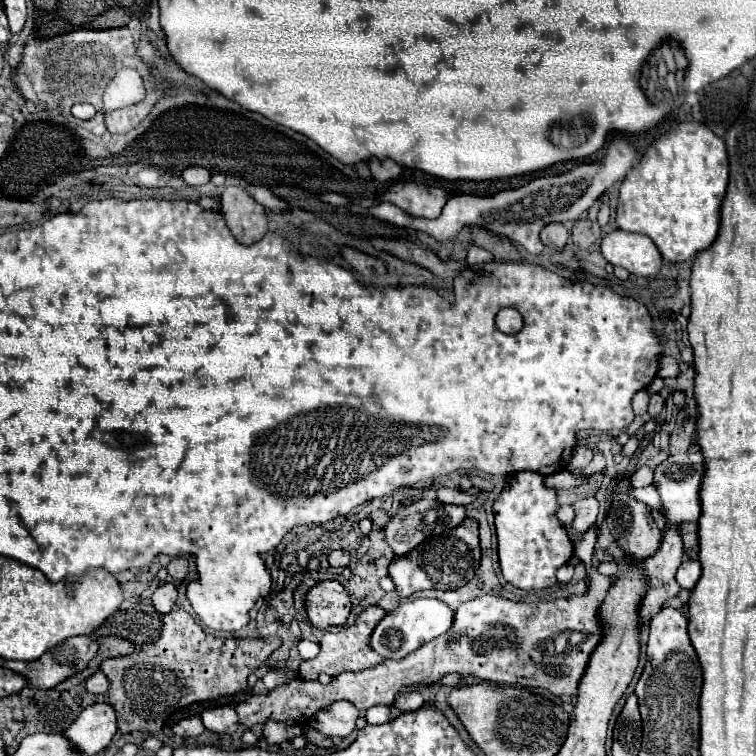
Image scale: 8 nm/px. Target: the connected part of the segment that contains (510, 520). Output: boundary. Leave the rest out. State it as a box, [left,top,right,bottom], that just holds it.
[493,471,573,589]

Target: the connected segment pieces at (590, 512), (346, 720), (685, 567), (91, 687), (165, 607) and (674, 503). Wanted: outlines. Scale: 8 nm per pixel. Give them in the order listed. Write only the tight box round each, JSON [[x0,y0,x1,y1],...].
[[571,497,597,533],[313,701,359,737],[677,561,701,589],[87,671,109,695],[153,581,177,615],[655,453,703,525]]

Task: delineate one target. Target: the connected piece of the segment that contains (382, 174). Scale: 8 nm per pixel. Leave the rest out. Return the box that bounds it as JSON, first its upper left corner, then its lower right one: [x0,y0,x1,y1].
[369,159,403,183]

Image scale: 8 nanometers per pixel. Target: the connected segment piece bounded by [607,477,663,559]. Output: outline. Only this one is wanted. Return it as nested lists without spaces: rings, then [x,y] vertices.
[[[621,477],[621,481],[615,487],[611,507],[609,507],[609,513],[607,513],[607,527],[609,527],[615,543],[621,547],[621,551],[627,557],[631,557],[631,559],[647,559],[649,555],[655,555],[655,551],[661,547],[663,535],[661,535],[661,529],[657,527],[657,523],[653,521],[647,505],[635,501],[629,495],[629,489],[631,489],[629,477]]]

